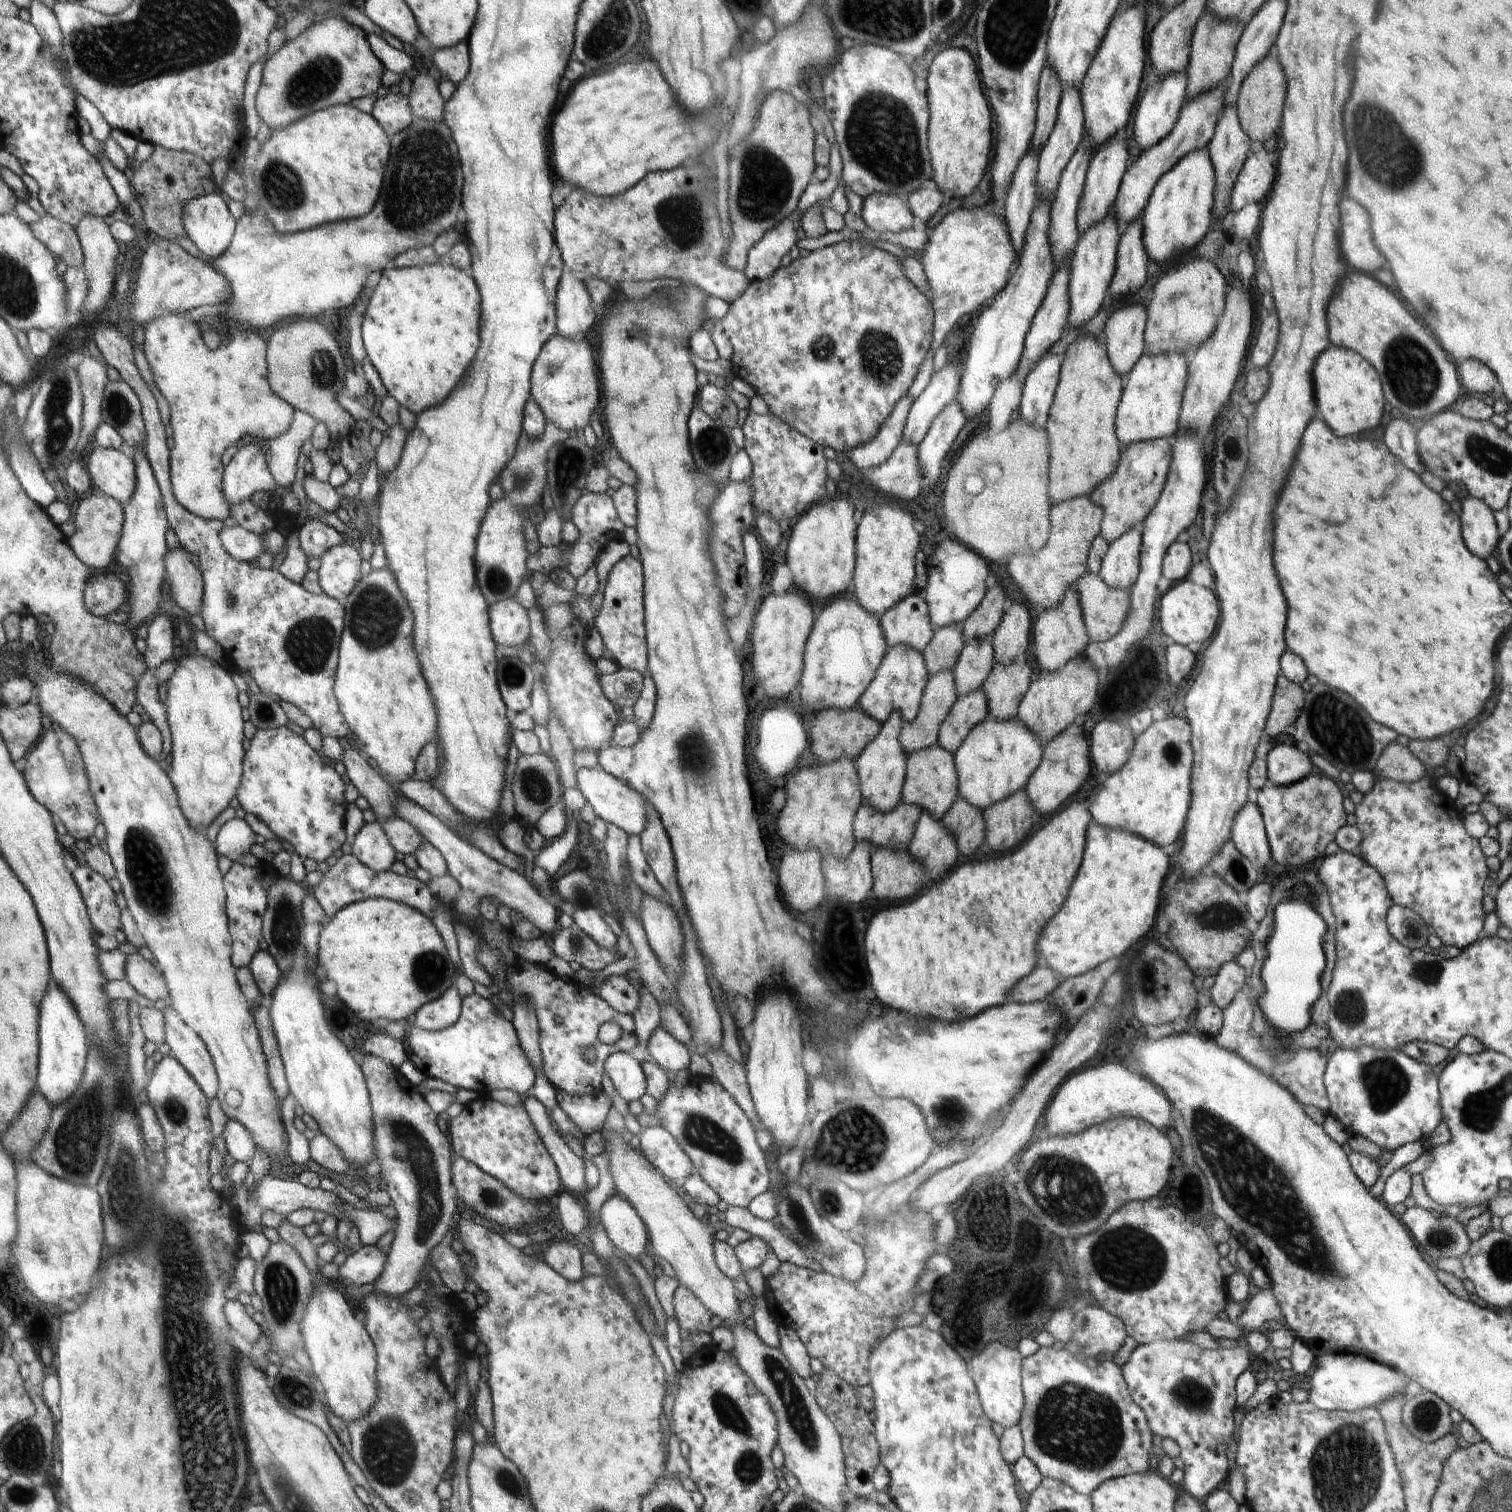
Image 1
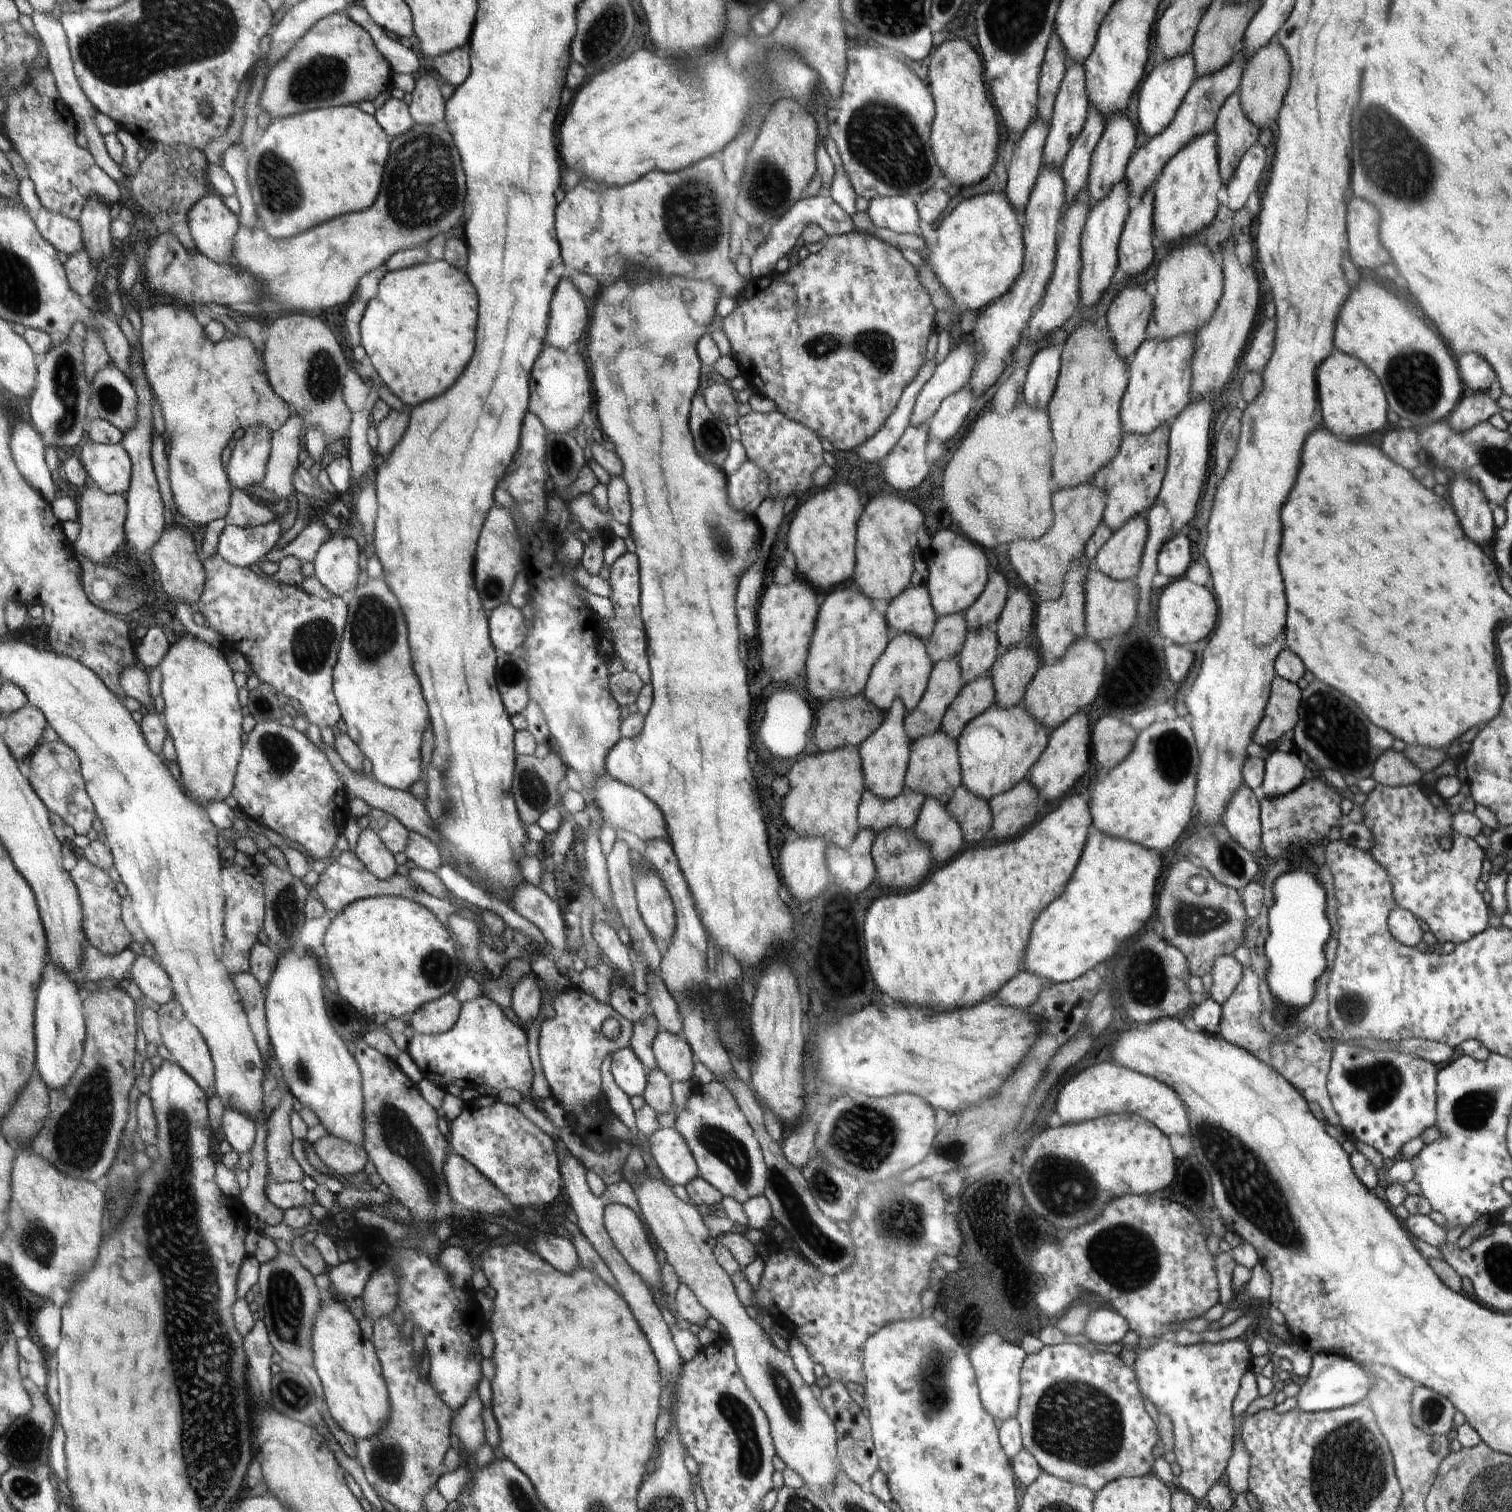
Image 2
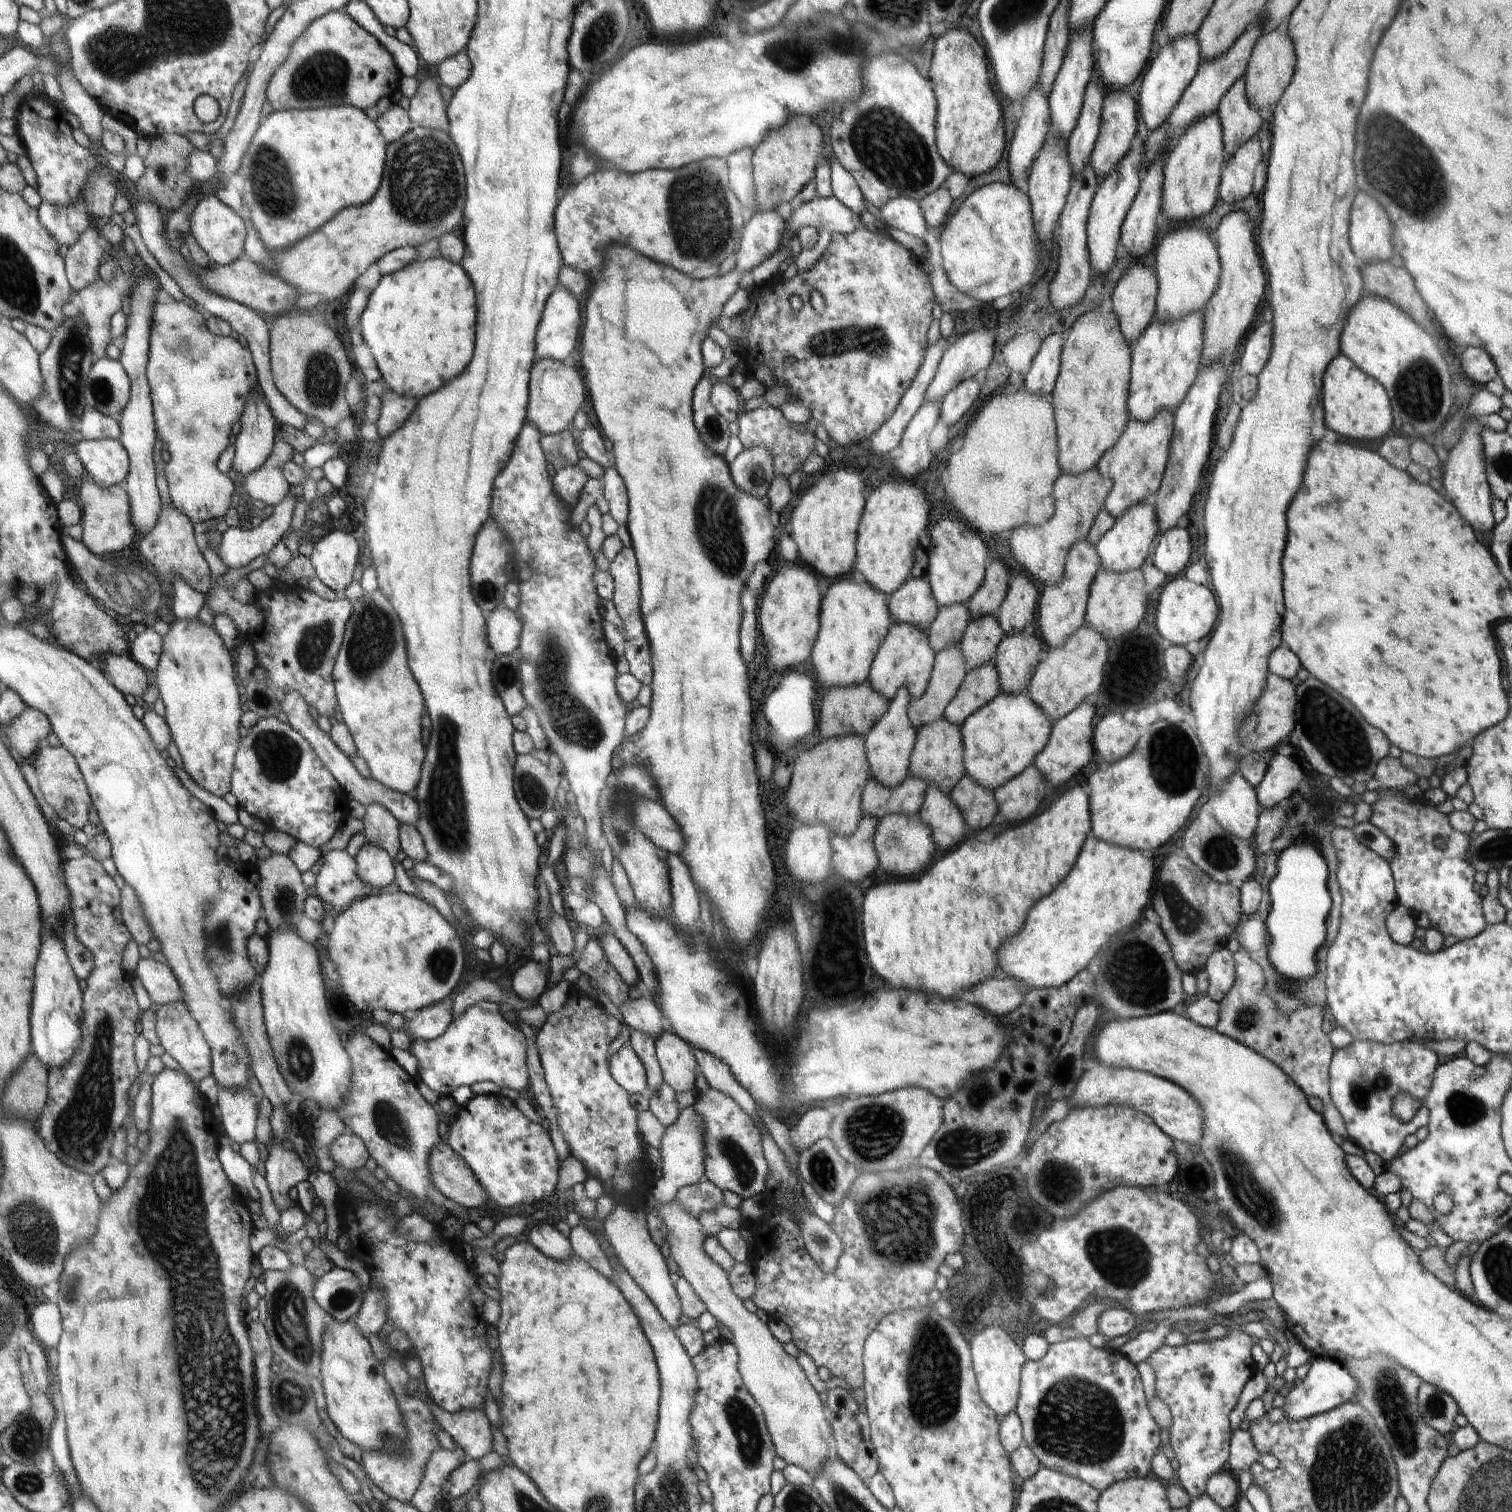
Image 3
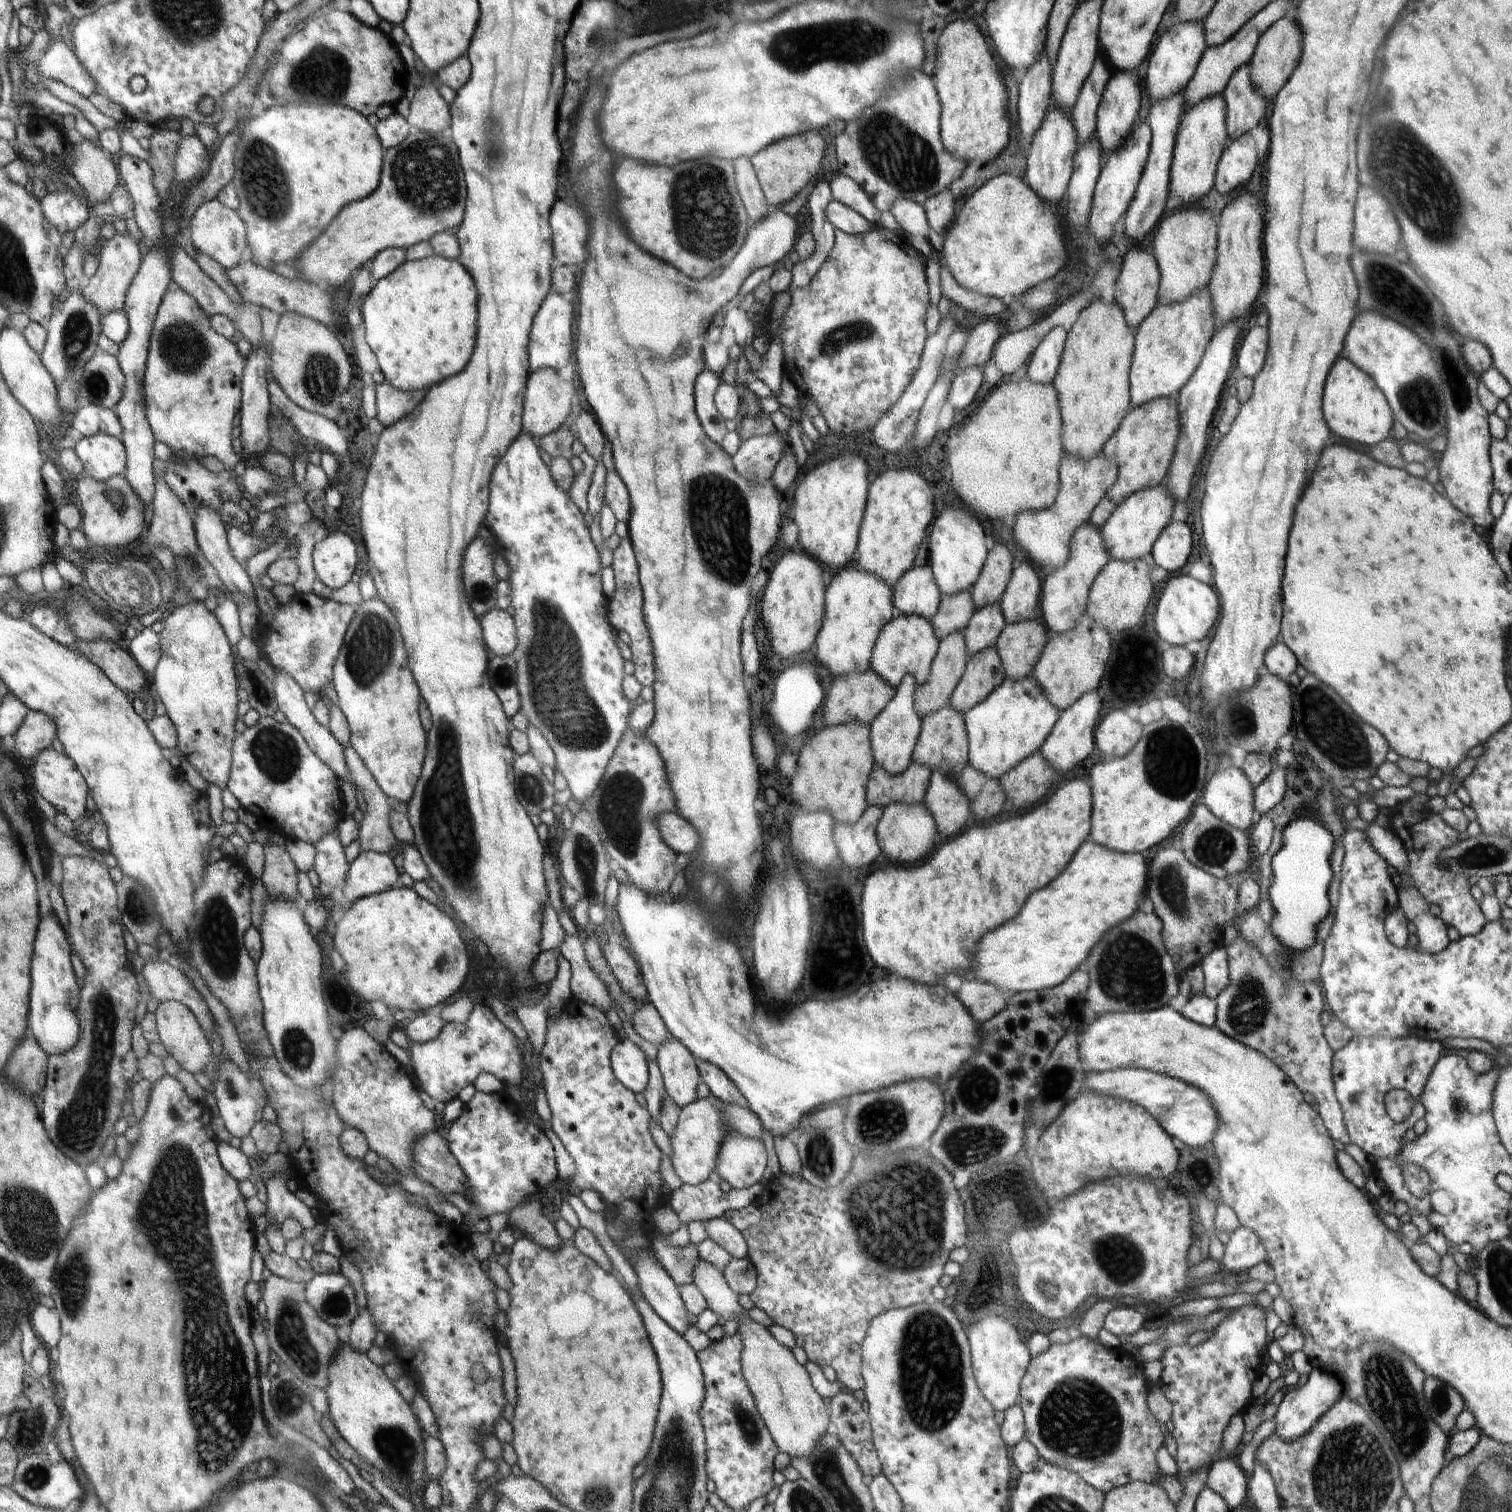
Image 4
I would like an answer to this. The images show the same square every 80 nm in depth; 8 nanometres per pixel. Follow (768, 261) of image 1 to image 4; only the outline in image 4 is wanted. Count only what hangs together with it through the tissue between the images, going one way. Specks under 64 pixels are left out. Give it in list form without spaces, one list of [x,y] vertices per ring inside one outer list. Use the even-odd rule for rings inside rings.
[[[832,199],[824,209],[827,221],[833,226],[845,233],[862,234],[870,230],[871,224],[860,213],[857,213],[849,205]]]

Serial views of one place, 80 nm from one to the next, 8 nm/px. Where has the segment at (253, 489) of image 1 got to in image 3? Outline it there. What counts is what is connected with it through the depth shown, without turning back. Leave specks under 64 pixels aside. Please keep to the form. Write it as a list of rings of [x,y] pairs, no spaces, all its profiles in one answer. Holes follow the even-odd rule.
[[[260,392],[253,393],[246,404],[241,431],[234,444],[232,472],[248,477],[267,462],[276,442],[279,422]]]

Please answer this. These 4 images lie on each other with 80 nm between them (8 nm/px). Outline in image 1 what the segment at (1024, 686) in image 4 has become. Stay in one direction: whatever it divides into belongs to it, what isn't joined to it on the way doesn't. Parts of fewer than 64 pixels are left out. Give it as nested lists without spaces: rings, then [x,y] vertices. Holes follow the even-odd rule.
[[[988,716],[984,723],[977,724],[973,728],[959,750],[953,755],[956,757],[957,773],[960,777],[957,780],[957,784],[960,786],[960,796],[964,797],[973,807],[983,812],[992,807],[994,803],[1000,803],[1004,799],[1008,799],[1016,791],[1025,788],[1031,774],[1040,764],[1043,746],[1035,737],[1035,734],[1030,732],[1020,719],[1012,718],[1009,721],[997,721],[992,716]]]

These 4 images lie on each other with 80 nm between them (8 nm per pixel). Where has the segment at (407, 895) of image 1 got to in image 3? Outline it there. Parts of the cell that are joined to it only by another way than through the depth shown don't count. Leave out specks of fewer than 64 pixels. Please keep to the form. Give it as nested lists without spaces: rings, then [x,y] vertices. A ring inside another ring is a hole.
[[[345,850],[322,854],[316,875],[317,897],[333,910],[346,910],[352,901],[383,892],[365,883],[357,873],[357,862]]]

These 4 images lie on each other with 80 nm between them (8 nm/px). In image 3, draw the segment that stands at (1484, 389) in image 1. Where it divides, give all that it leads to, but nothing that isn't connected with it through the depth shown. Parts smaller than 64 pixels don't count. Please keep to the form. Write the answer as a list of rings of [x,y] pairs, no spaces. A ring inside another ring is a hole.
[[[1466,348],[1460,356],[1460,362],[1463,374],[1475,387],[1484,387],[1490,380],[1498,379],[1492,360],[1486,356],[1482,348]]]

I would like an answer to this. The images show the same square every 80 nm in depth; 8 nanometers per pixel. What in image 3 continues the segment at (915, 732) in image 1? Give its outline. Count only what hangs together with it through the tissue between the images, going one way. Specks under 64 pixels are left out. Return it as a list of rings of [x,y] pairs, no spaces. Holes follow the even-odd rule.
[[[950,645],[936,654],[927,691],[909,704],[909,719],[916,730],[943,718],[945,708],[958,692],[967,671],[959,645]]]

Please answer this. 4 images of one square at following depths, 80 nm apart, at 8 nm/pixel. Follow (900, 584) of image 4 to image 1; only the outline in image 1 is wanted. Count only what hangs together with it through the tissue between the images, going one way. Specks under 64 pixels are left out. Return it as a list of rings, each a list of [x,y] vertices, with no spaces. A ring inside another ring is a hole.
[[[914,593],[902,599],[879,620],[890,648],[896,645],[908,645],[922,653],[933,637],[929,605],[922,593]]]

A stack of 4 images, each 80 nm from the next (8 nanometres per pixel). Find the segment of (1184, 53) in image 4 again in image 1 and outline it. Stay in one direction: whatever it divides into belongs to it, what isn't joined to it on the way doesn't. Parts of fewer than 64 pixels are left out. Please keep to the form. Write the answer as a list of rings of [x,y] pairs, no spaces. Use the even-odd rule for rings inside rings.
[[[1187,72],[1167,79],[1154,80],[1152,86],[1138,100],[1135,115],[1134,138],[1138,148],[1146,150],[1164,140],[1172,132],[1187,96]]]

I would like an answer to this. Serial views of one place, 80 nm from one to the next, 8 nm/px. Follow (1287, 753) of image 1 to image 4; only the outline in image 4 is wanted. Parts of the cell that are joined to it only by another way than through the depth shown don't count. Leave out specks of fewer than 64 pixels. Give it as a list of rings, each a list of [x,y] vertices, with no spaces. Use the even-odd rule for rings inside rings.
[[[1278,767],[1254,787],[1256,817],[1268,814],[1286,794],[1286,772],[1288,767]]]

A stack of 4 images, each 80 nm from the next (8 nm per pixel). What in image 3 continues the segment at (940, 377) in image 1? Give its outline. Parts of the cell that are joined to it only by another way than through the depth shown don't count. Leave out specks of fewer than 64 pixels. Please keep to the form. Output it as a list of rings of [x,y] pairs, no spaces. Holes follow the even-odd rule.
[[[989,328],[979,329],[978,332],[970,331],[961,336],[955,343],[948,344],[945,348],[944,358],[941,359],[937,368],[936,378],[929,384],[928,391],[925,392],[925,402],[942,402],[943,396],[948,394],[959,382],[982,376],[990,367],[992,356],[994,356],[995,333]]]

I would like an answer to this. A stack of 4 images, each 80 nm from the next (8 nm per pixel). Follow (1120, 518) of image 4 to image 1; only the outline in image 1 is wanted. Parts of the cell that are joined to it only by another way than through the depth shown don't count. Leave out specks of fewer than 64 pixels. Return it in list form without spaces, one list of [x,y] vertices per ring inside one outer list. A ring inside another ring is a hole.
[[[1130,529],[1109,544],[1098,573],[1110,588],[1130,591],[1133,587],[1139,573],[1141,544],[1142,533],[1138,529]]]

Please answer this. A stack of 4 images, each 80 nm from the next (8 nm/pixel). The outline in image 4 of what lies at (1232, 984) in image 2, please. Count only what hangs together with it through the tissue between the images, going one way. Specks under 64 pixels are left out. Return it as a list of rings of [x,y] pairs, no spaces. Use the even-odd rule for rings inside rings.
[[[1224,946],[1212,949],[1200,962],[1205,978],[1202,991],[1210,998],[1216,998],[1229,983],[1228,955]]]

